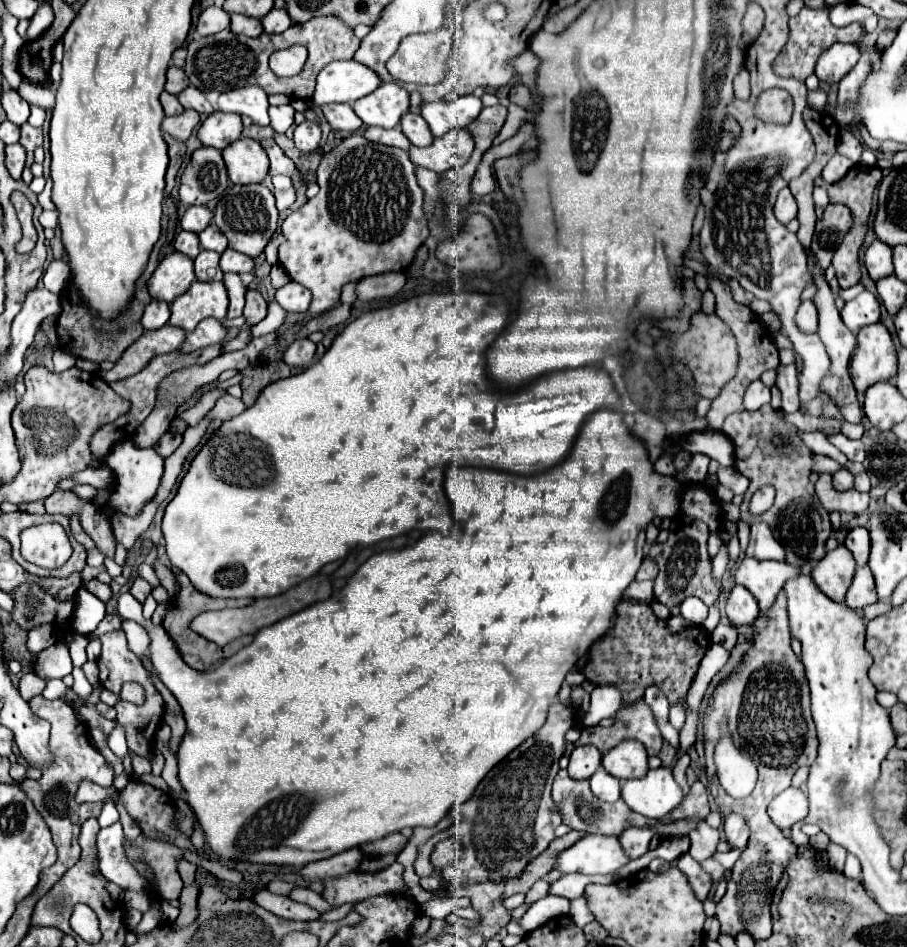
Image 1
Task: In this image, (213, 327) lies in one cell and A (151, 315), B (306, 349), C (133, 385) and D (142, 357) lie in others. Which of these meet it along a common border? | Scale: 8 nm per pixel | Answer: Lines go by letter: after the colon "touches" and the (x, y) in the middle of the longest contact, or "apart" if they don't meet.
A: apart
B: apart
C: touches (200, 348)
D: touches (183, 341)

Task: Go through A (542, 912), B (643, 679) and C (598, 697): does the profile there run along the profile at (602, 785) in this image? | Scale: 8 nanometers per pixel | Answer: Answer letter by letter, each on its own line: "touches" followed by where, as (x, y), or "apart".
A: apart
B: apart
C: apart

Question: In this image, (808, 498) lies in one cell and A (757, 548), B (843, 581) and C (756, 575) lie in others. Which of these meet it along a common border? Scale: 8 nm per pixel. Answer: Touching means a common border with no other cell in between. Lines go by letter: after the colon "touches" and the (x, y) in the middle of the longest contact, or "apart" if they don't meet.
A: touches (774, 537)
B: touches (820, 558)
C: touches (799, 566)

